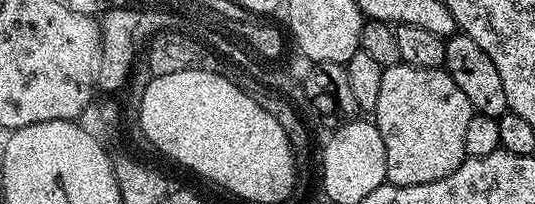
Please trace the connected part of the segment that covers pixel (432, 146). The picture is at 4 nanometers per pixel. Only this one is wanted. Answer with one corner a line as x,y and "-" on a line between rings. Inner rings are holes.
393,64
382,69
380,78
380,95
376,101
376,110
372,114
372,122
380,130
380,138
384,138
384,154
386,155
386,183
400,186
420,186
424,182
440,182
440,178
448,178
467,159
464,150
464,133
468,122
476,115
468,102
468,97
452,82
445,67
421,68
411,64

